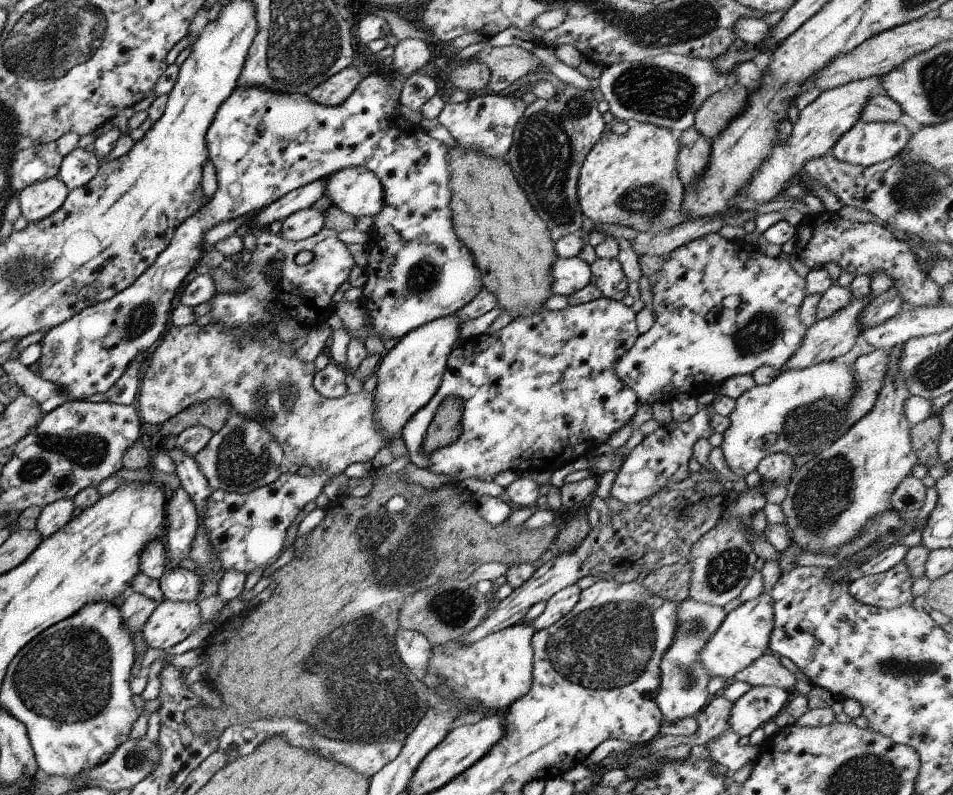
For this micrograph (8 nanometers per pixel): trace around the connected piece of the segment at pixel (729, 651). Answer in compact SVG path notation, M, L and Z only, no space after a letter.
M768 593L746 601L732 610L698 654L698 662L706 668L711 678L722 678L730 682L735 674L758 660L769 647L770 636L774 628L774 600Z

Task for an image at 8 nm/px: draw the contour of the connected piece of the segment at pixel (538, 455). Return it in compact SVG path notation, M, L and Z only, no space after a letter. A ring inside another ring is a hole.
M600 297L596 298L596 300L592 300L592 302L568 306L560 310L541 309L538 312L534 312L534 314L528 314L528 316L516 316L512 318L512 322L510 322L508 326L505 326L502 330L498 330L498 332L489 329L481 335L464 339L462 343L455 346L452 352L450 352L436 394L434 394L430 402L416 412L416 414L408 420L408 424L402 428L400 437L404 440L407 448L407 454L410 458L410 467L424 468L430 472L449 476L451 478L450 487L458 487L459 482L468 480L468 478L483 479L486 478L486 476L496 476L500 474L500 472L506 472L506 470L513 470L518 474L530 472L530 470L554 472L558 470L558 468L562 468L562 466L568 464L573 458L588 458L592 454L597 453L598 449L614 432L618 432L620 428L624 428L626 424L632 422L632 418L641 404L639 398L636 396L636 392L628 388L625 384L622 384L620 378L616 376L616 370L614 370L614 362L620 360L620 358L634 346L634 343L640 336L637 329L636 315L632 307L625 306L622 301ZM444 398L460 398L460 400L464 400L461 420L462 433L452 444L438 448L438 450L434 450L434 452L430 454L424 454L422 442L424 442L424 438L426 438L426 430L428 426L430 426L430 422L432 422L436 410Z

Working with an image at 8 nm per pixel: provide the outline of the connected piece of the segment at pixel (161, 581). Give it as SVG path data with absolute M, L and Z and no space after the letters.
M169 565L158 578L158 584L165 599L178 602L195 602L202 590L202 582L196 573L179 565Z

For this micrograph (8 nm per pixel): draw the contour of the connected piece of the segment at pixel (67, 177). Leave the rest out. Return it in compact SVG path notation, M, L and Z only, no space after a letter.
M78 147L64 157L57 176L71 191L86 186L96 176L100 164L94 152Z

